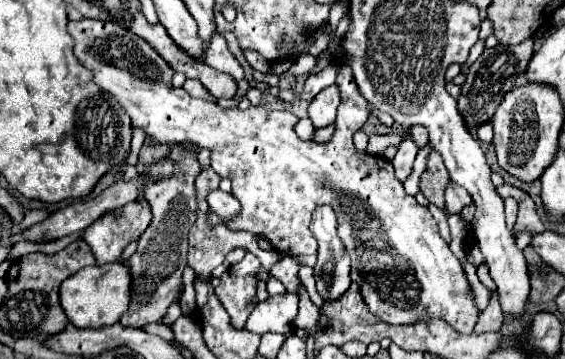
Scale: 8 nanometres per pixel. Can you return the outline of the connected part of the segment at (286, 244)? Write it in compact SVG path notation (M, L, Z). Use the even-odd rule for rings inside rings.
M81 19L81 21L69 21L69 23L67 23L67 31L69 31L69 35L71 35L73 41L75 41L75 45L73 45L75 57L93 73L93 83L95 83L99 89L103 89L105 93L109 93L109 95L113 95L113 97L117 99L117 103L123 107L123 111L131 117L133 129L135 129L135 127L143 129L145 135L147 135L149 139L153 139L155 143L177 145L177 143L191 141L191 143L195 143L197 147L209 147L209 149L213 151L213 155L211 155L211 167L213 167L213 171L219 173L221 177L229 177L229 179L231 179L231 183L233 183L231 193L233 193L233 195L241 201L241 205L243 205L241 215L235 217L233 221L229 221L227 227L233 227L235 231L245 229L245 231L249 231L249 233L253 233L253 235L259 235L259 237L267 239L267 241L273 245L273 249L279 251L279 253L283 253L283 255L291 255L291 257L299 257L299 255L317 255L317 241L315 241L315 237L313 237L311 231L309 231L311 213L313 213L313 209L319 207L319 205L331 205L333 211L335 211L335 215L337 215L337 233L339 233L339 237L341 237L341 241L343 241L345 253L351 257L351 281L357 283L357 285L361 287L361 297L363 297L365 305L369 307L369 311L371 311L375 317L379 317L381 321L385 321L385 323L389 323L389 325L409 325L409 323L415 323L415 321L421 321L421 319L443 319L443 321L447 321L453 329L457 329L457 332L461 334L473 333L473 327L475 327L477 317L479 317L479 309L477 309L477 303L475 303L475 295L473 295L471 283L467 281L467 277L465 277L465 273L463 273L463 267L461 267L461 263L457 261L457 257L451 253L449 245L441 239L439 229L437 229L437 223L435 223L435 219L431 217L429 209L423 207L423 205L419 205L419 203L415 201L415 197L411 197L411 195L405 193L403 183L401 183L401 181L395 177L395 173L393 173L391 161L387 161L387 159L381 157L381 155L359 153L359 151L355 149L355 145L353 145L353 133L359 131L361 125L367 121L369 109L367 109L365 97L359 93L359 87L357 87L357 83L355 83L355 79L353 79L353 73L351 73L351 67L349 67L349 65L345 65L345 63L341 65L335 82L339 87L341 95L341 105L339 105L335 120L335 133L333 133L331 141L317 143L317 141L303 141L303 139L297 137L295 125L297 125L299 117L293 115L293 113L289 113L289 111L271 111L271 113L269 113L269 111L263 111L263 107L249 107L249 109L245 109L245 111L241 111L241 109L225 109L225 111L223 111L219 105L213 105L213 103L209 103L209 101L191 97L183 87L175 89L175 87L171 85L171 77L173 77L175 71L167 65L167 61L165 61L165 59L163 59L147 41L143 41L141 37L137 37L135 33L131 33L129 29L123 29L121 25L115 25L115 23L111 23L111 21Z

